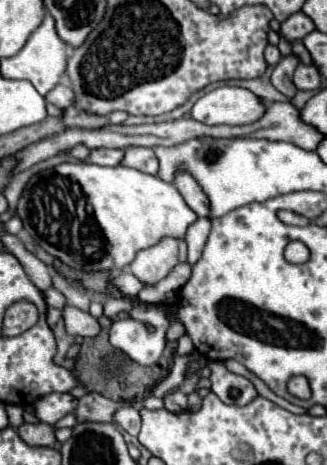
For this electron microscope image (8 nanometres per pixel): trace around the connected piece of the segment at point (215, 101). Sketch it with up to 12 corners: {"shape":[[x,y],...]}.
{"shape":[[240,86],[202,96],[192,118],[210,126],[252,124],[266,100]]}

